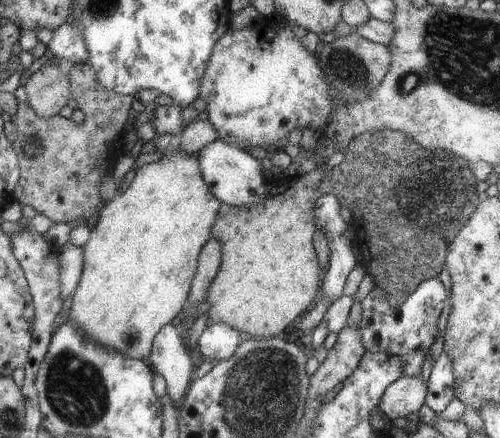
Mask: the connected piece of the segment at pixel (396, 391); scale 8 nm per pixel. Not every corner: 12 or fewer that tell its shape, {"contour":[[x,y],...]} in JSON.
{"contour":[[401,375],[377,408],[390,422],[424,404],[427,382]]}

